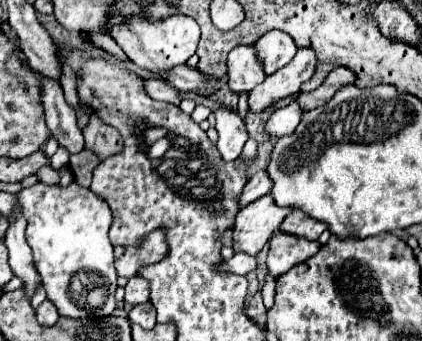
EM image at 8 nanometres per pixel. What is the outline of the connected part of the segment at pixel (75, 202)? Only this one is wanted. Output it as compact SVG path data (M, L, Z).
M72 181L68 187L34 183L16 193L16 211L28 221L26 241L34 251L34 265L42 275L48 299L64 317L106 317L114 311L116 269L108 231L112 211L106 199Z

